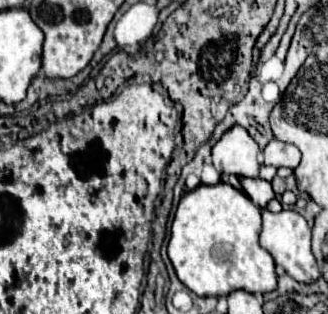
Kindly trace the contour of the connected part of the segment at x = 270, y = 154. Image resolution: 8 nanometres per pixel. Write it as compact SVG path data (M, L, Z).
M273 139L267 147L265 147L265 165L273 165L273 167L291 167L295 169L301 161L301 151L289 143L277 141Z

